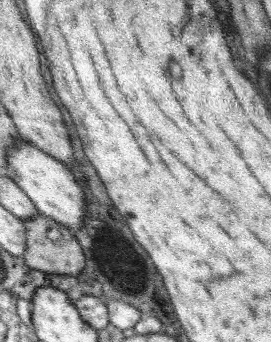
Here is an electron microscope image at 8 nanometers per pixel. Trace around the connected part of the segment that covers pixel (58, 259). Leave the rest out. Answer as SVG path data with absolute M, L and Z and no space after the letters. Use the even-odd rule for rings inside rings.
M41 212L37 216L23 219L26 230L25 235L28 239L28 248L22 255L25 263L31 268L41 270L42 272L52 274L68 274L70 276L78 276L84 270L84 252L78 244L78 240L68 232L65 226L59 225L53 218L44 216ZM58 227L60 238L56 241L46 237L46 232L50 228Z

